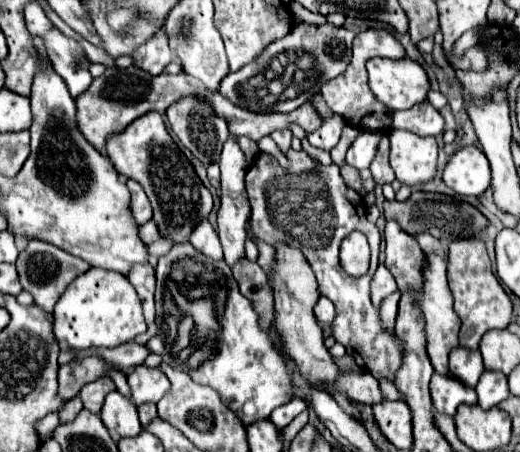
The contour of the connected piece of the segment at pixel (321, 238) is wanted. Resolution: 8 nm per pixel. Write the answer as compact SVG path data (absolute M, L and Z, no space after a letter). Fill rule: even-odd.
M290 149L286 153L286 159L290 161L290 169L280 167L280 163L278 163L278 159L274 155L260 153L256 157L256 161L250 165L248 173L246 173L246 191L248 191L250 205L252 205L252 217L250 217L252 239L254 241L264 241L264 243L268 243L272 247L278 245L278 243L284 243L288 247L300 249L302 255L306 257L306 261L310 263L314 275L316 275L320 295L326 295L334 303L334 307L336 307L336 317L334 317L334 323L330 325L332 337L346 347L348 355L352 355L354 361L362 369L370 371L374 377L388 377L390 381L394 381L394 375L396 375L396 371L398 371L398 367L402 363L402 355L400 355L400 349L398 349L398 339L390 337L388 333L382 331L378 313L376 313L376 309L372 307L372 301L370 301L370 279L372 279L372 275L374 275L374 271L378 267L380 233L378 233L378 229L376 229L374 223L368 223L364 201L344 183L344 179L340 177L338 165L332 163L332 165L320 169L306 151L294 151L294 149ZM352 231L364 233L368 237L370 249L372 249L370 271L366 275L362 275L362 277L348 275L342 269L340 259L338 259L340 241L348 233L352 233Z

